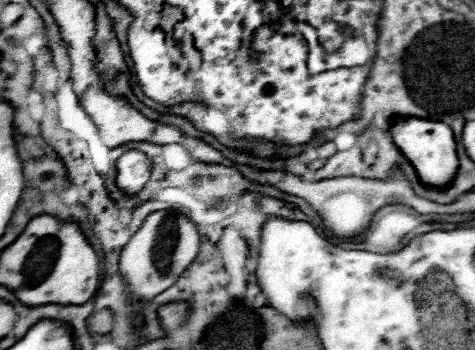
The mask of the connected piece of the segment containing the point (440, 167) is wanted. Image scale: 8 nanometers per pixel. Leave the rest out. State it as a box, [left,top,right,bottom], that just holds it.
[391,120,459,190]

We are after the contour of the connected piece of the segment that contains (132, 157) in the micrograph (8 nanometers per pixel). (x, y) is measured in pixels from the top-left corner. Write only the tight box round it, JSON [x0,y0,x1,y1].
[117,150,151,196]

